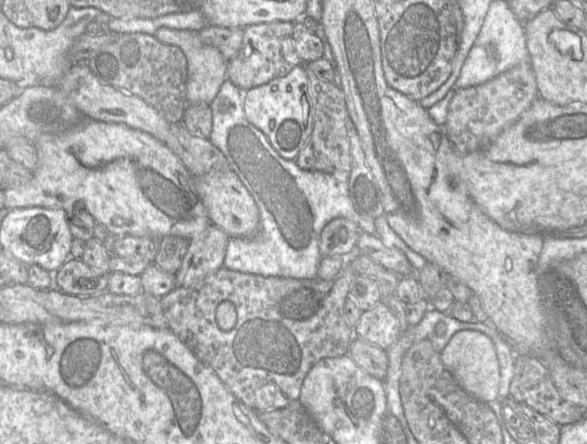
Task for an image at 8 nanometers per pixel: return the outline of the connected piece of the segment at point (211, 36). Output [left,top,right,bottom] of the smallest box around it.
[199,25,243,60]

